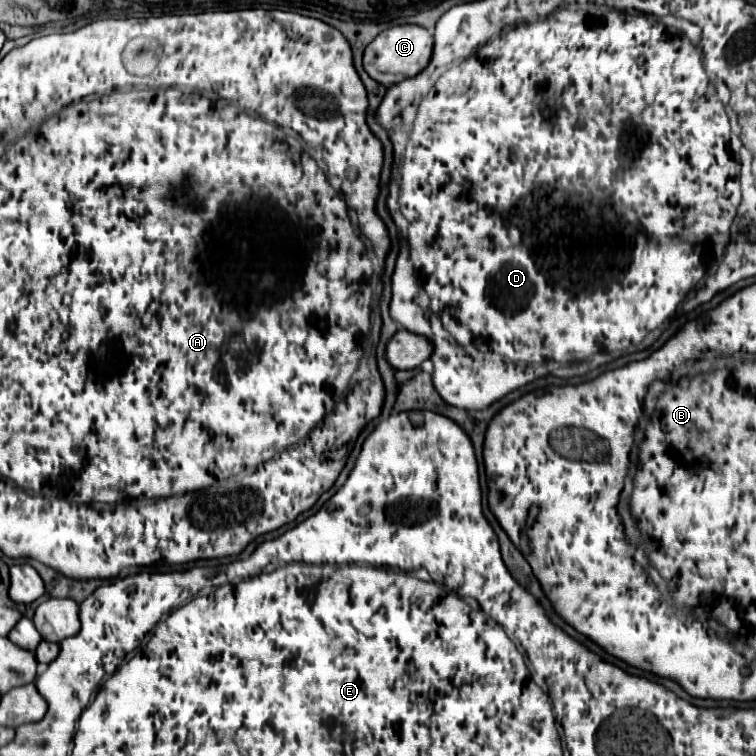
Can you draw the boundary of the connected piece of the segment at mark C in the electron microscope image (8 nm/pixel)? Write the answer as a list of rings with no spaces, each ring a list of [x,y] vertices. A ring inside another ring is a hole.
[[[396,25],[382,31],[364,51],[364,69],[368,75],[390,87],[408,77],[416,77],[416,73],[424,71],[432,57],[432,33],[420,25]]]

